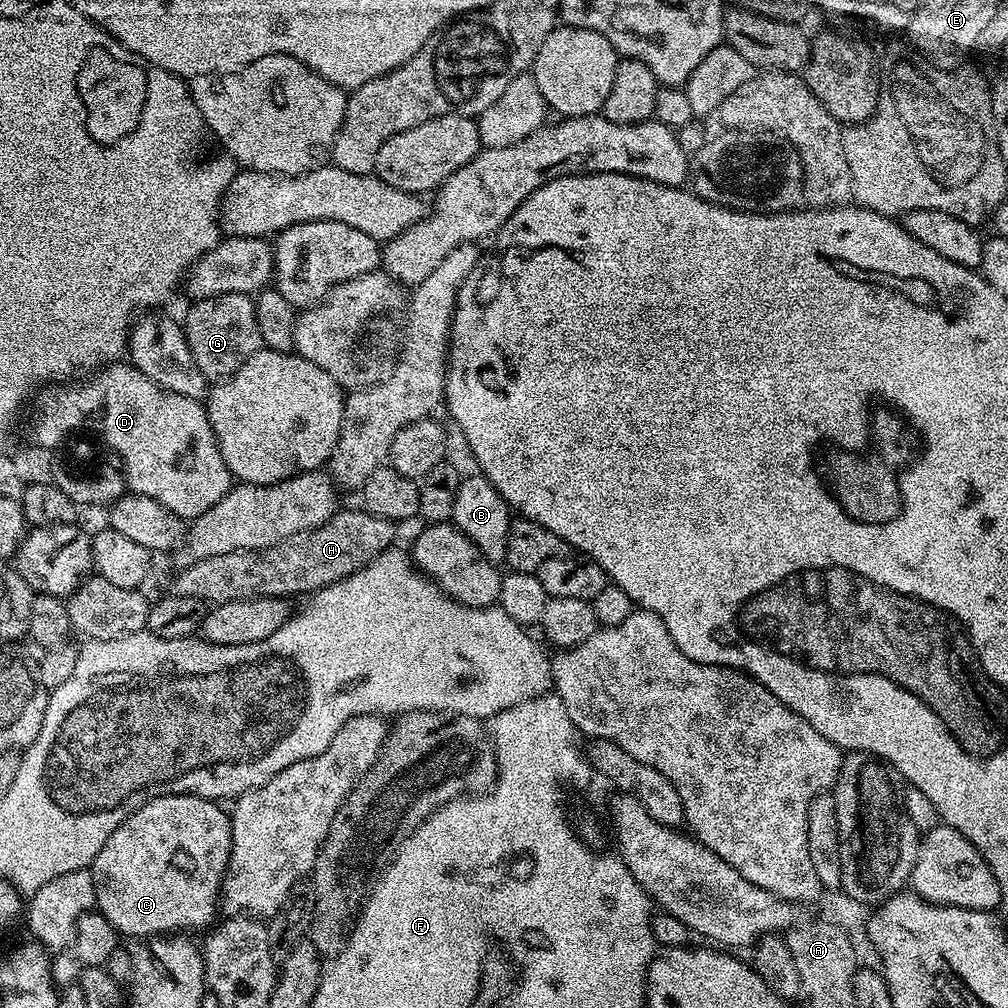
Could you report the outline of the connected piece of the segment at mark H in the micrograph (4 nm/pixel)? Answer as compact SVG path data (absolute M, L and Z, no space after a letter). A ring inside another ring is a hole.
M363 508L357 510L339 509L326 523L313 528L301 538L293 538L274 546L259 548L252 552L231 552L228 555L214 555L212 558L200 559L196 563L185 565L175 578L171 591L175 596L194 597L207 603L218 605L226 601L236 601L246 597L282 597L293 598L296 594L309 595L320 591L336 581L347 579L357 570L362 569L378 554L394 543L395 523L378 518Z

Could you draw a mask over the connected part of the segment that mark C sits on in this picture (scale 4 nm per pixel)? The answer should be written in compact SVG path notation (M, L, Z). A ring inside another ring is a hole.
M171 792L169 796L156 796L132 809L108 835L90 867L96 891L96 908L121 937L151 938L184 930L180 928L204 930L217 919L216 896L218 900L232 849L232 822L229 813L220 808L223 807L215 800L185 792Z

